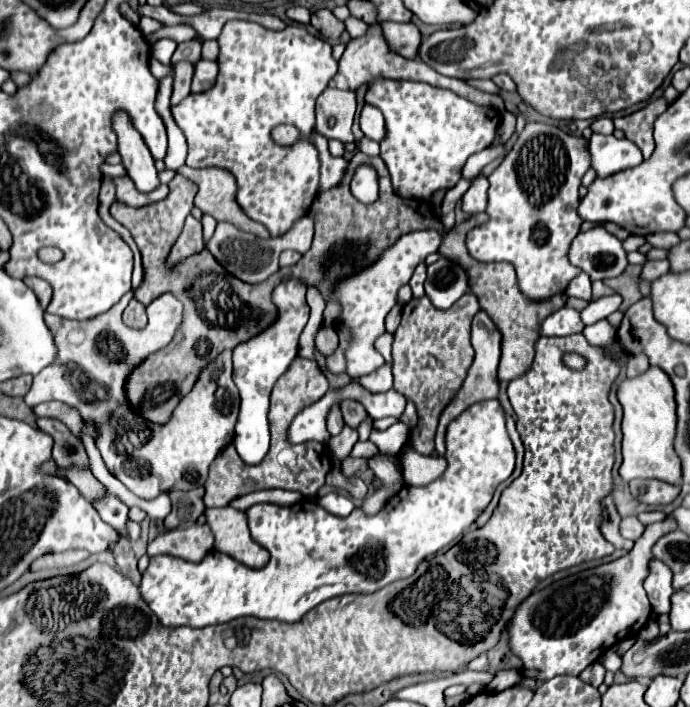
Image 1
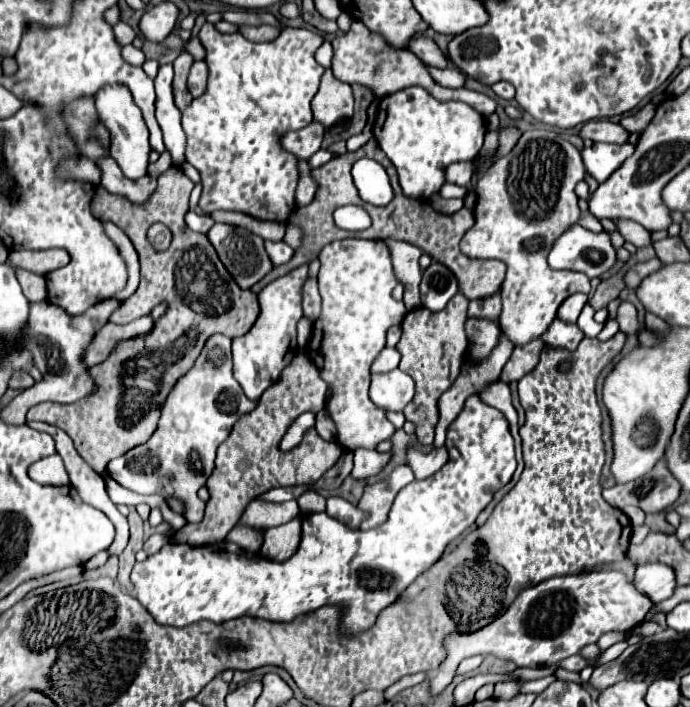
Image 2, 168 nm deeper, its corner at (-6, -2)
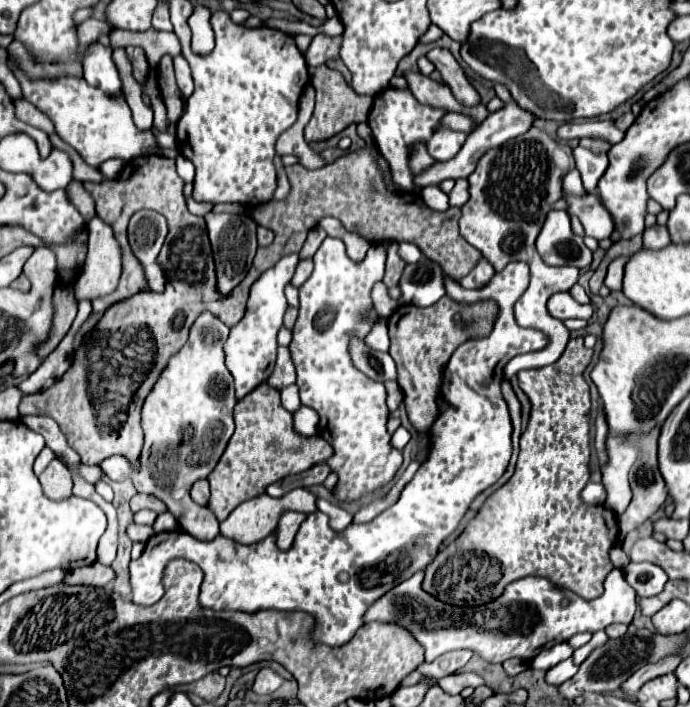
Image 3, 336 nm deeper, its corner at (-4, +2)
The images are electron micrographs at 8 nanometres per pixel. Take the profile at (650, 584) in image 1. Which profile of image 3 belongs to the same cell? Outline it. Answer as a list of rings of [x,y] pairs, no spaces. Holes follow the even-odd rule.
[[[630,563],[624,569],[624,579],[640,597],[654,597],[662,591],[668,575],[652,563]]]

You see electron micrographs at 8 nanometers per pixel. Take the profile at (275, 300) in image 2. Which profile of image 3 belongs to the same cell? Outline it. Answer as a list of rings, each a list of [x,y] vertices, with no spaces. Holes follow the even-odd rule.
[[[288,253],[274,267],[264,271],[250,287],[250,297],[248,297],[248,307],[244,317],[230,329],[228,341],[224,343],[224,353],[226,353],[226,367],[234,377],[236,399],[242,399],[256,385],[266,381],[274,369],[276,349],[278,349],[276,333],[282,327],[284,311],[288,307],[288,301],[284,297],[284,287],[286,283],[290,283],[298,261],[300,261],[298,253]]]

